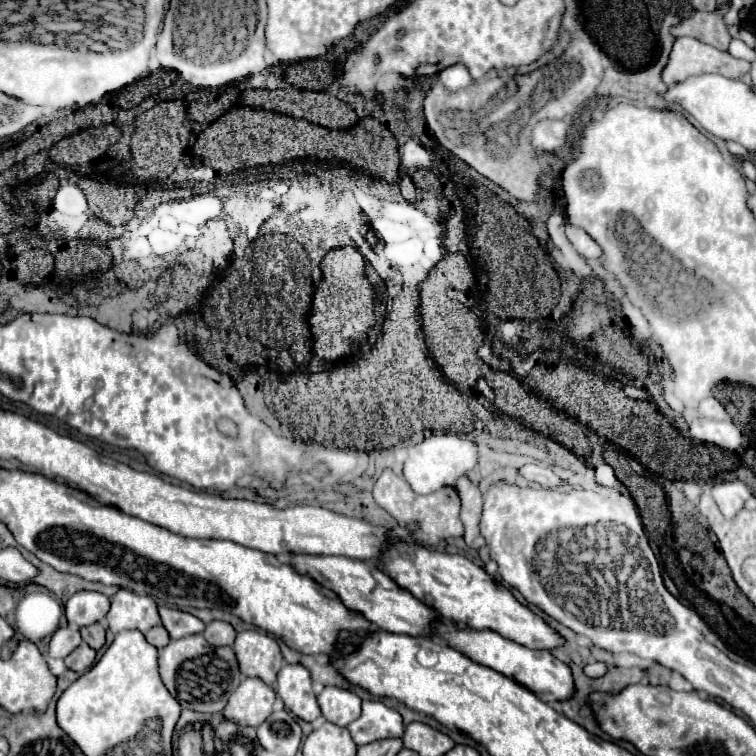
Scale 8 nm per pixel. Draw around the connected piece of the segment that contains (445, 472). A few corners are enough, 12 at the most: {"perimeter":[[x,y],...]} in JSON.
{"perimeter":[[442,433],[408,447],[404,477],[428,495],[474,469],[478,445]]}

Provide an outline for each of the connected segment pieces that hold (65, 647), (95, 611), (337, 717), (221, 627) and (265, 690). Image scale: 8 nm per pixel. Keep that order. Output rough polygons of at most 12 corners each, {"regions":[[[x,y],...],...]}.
{"regions":[[[64,627],[52,635],[50,657],[66,657],[80,643],[80,633]],[[78,591],[66,601],[66,619],[78,627],[106,617],[110,599]],[[324,687],[318,705],[324,719],[346,727],[360,717],[360,697]],[[212,621],[204,629],[210,645],[232,645],[236,631],[230,623]],[[244,679],[224,717],[258,727],[272,713],[276,693],[262,679]]]}

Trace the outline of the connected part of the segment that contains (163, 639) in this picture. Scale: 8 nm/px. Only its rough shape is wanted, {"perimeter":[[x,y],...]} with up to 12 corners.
{"perimeter":[[164,625],[152,627],[144,637],[156,649],[170,643]]}

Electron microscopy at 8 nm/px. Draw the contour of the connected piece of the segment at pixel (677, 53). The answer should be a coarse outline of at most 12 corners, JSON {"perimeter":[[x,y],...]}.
{"perimeter":[[678,37],[660,73],[666,85],[690,75],[740,79],[750,63],[692,37]]}

